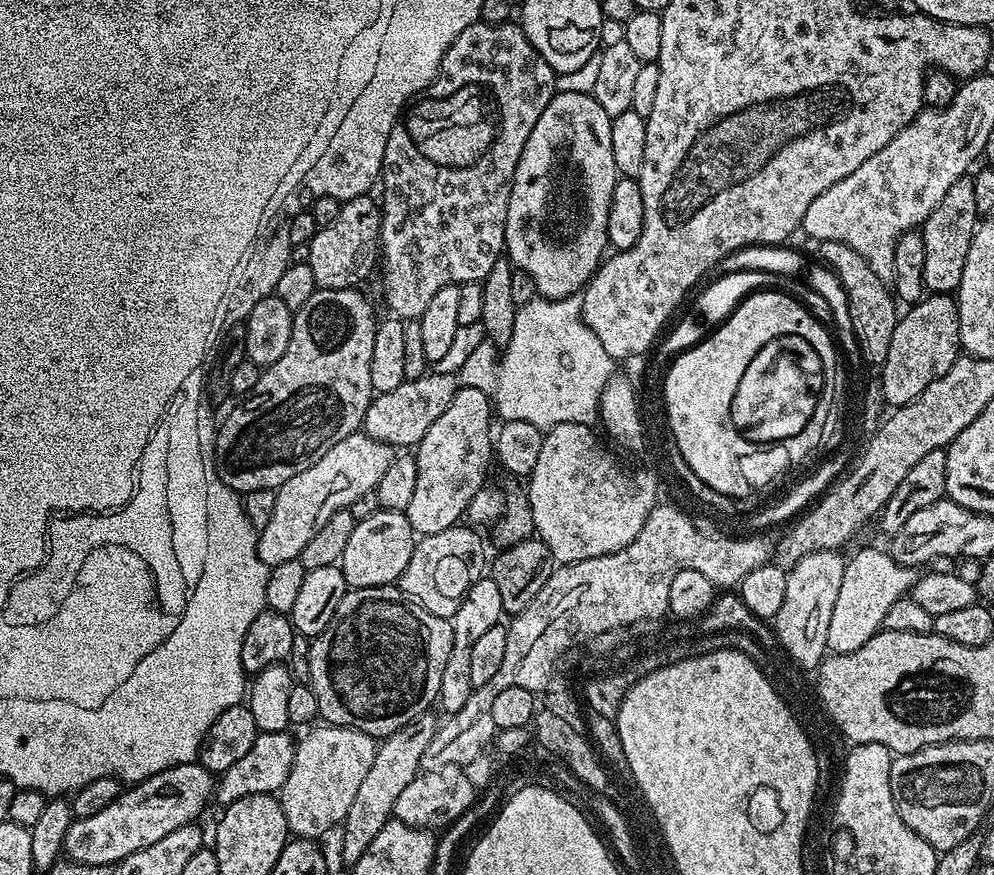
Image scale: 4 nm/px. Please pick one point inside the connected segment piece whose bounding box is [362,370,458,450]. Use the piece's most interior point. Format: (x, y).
(399, 417)

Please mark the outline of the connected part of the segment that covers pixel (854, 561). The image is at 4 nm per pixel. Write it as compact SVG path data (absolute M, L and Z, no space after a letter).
M864 548L858 551L852 558L845 561L842 585L838 592L838 599L834 604L833 617L830 618L829 633L827 635L828 649L831 653L848 653L850 648L856 648L858 644L866 642L883 627L886 611L894 602L907 595L918 579L917 571L899 564L885 549Z

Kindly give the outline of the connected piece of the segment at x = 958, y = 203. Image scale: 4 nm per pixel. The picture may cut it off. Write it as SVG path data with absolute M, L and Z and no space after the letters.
M964 175L946 190L946 198L934 206L934 210L922 225L922 235L926 246L924 263L924 286L932 294L952 294L959 289L962 270L966 266L966 254L978 227L978 213L974 202L974 179Z

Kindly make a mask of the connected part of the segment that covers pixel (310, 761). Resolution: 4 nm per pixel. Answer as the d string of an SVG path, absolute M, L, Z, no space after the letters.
M336 724L319 726L303 741L296 745L294 762L290 766L290 774L286 774L286 782L280 787L278 799L282 806L282 814L286 814L286 826L293 837L319 841L332 827L343 825L354 797L358 795L366 774L370 774L370 766L374 766L374 754L378 747L377 737L353 728L339 728Z

